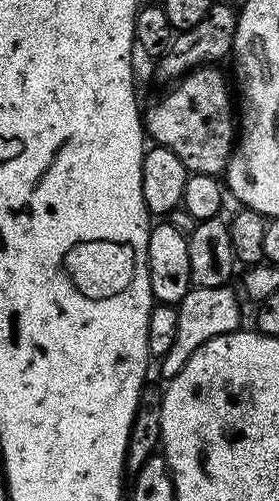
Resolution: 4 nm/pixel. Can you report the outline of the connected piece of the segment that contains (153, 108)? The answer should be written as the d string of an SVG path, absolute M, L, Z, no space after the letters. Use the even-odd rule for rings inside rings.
M203 67L192 69L177 83L171 84L170 89L155 105L145 106L144 128L149 140L155 145L168 147L180 163L184 163L187 174L199 173L218 177L225 174L226 164L234 154L236 144L236 105L232 100L232 89L226 86L226 77L218 67Z

